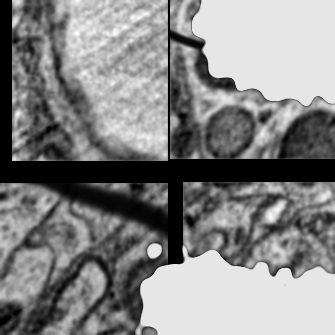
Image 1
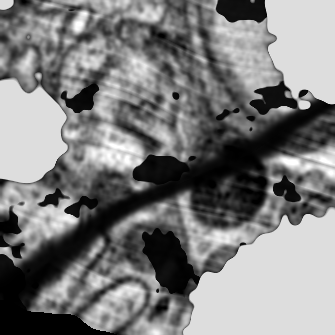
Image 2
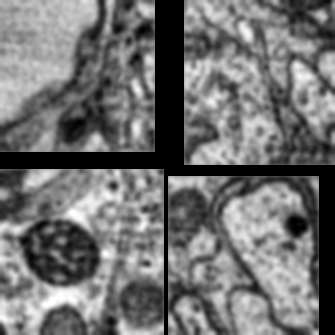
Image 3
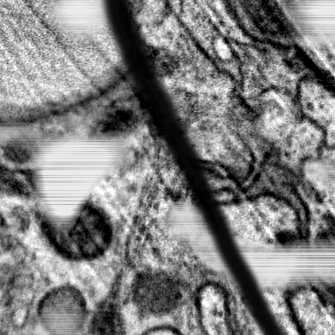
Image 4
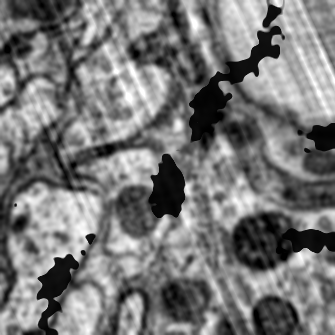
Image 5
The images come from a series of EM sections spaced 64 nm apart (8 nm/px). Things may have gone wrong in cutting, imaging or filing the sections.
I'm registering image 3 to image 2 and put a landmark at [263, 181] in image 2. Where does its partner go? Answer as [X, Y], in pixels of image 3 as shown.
[24, 246]

